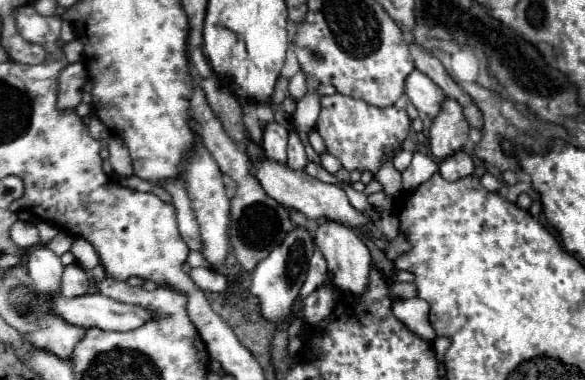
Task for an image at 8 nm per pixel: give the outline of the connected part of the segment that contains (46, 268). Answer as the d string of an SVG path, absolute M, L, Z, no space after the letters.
M47 246L33 248L27 254L25 266L27 266L29 278L39 294L55 296L59 292L65 266L61 264L61 258L55 252L51 252Z

